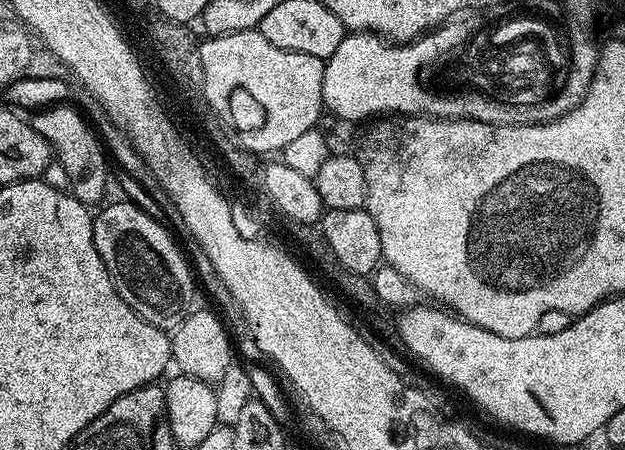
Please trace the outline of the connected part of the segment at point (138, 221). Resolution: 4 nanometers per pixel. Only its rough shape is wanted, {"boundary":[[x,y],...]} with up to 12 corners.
{"boundary":[[132,203],[95,212],[122,301],[171,332],[198,287],[165,228]]}

